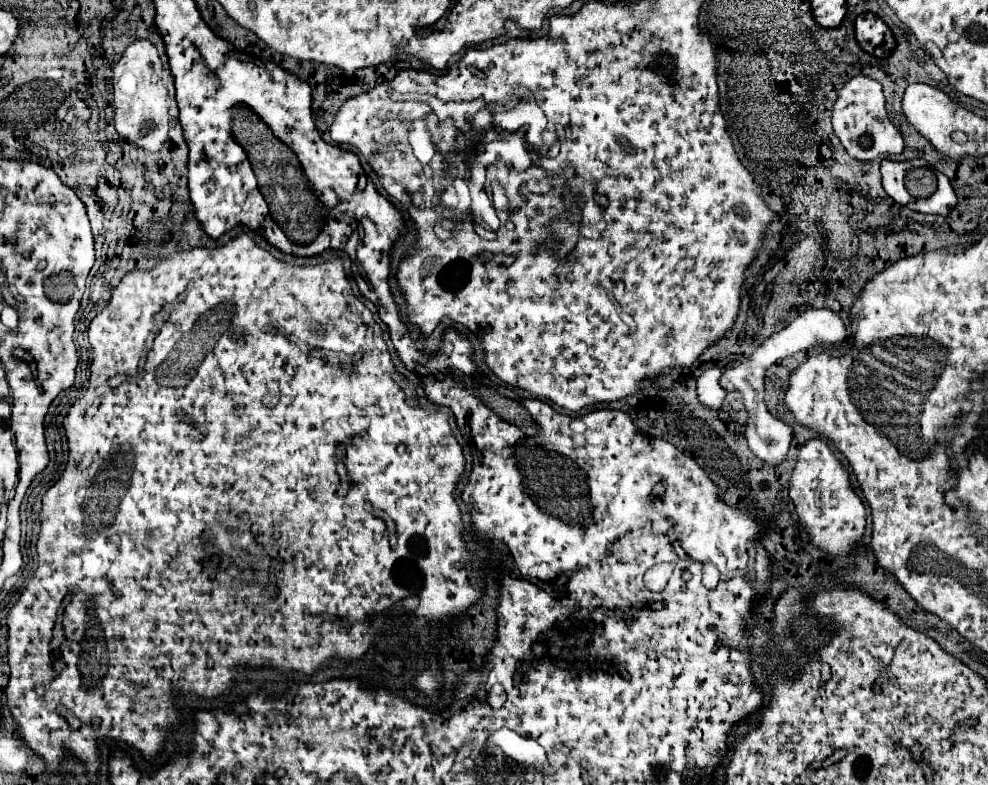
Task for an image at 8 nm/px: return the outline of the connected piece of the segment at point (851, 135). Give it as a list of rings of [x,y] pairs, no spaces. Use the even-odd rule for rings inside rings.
[[[856,75],[844,83],[838,99],[832,107],[832,127],[848,155],[860,161],[870,161],[880,155],[898,155],[904,149],[904,139],[900,131],[888,119],[884,107],[882,85],[866,75]]]

